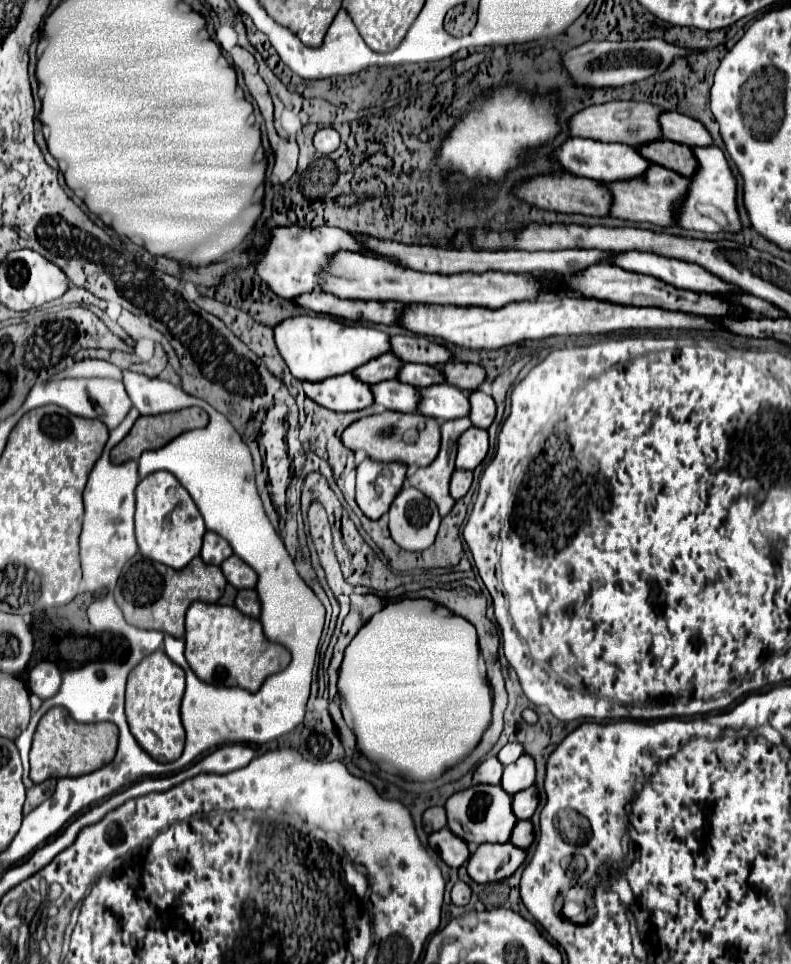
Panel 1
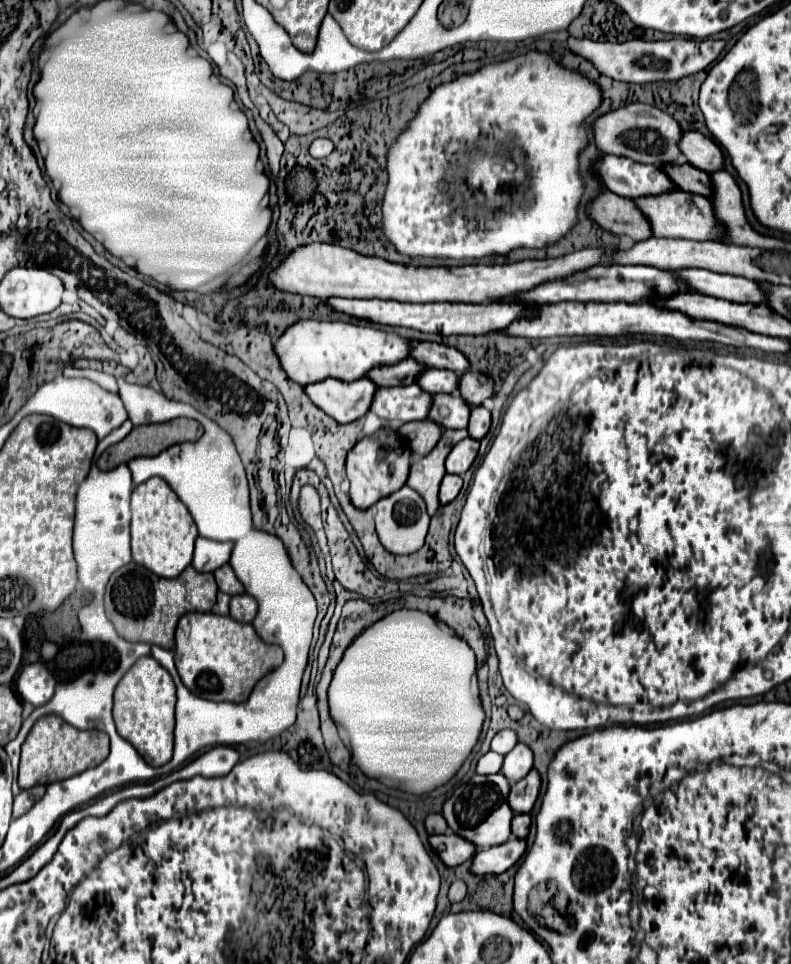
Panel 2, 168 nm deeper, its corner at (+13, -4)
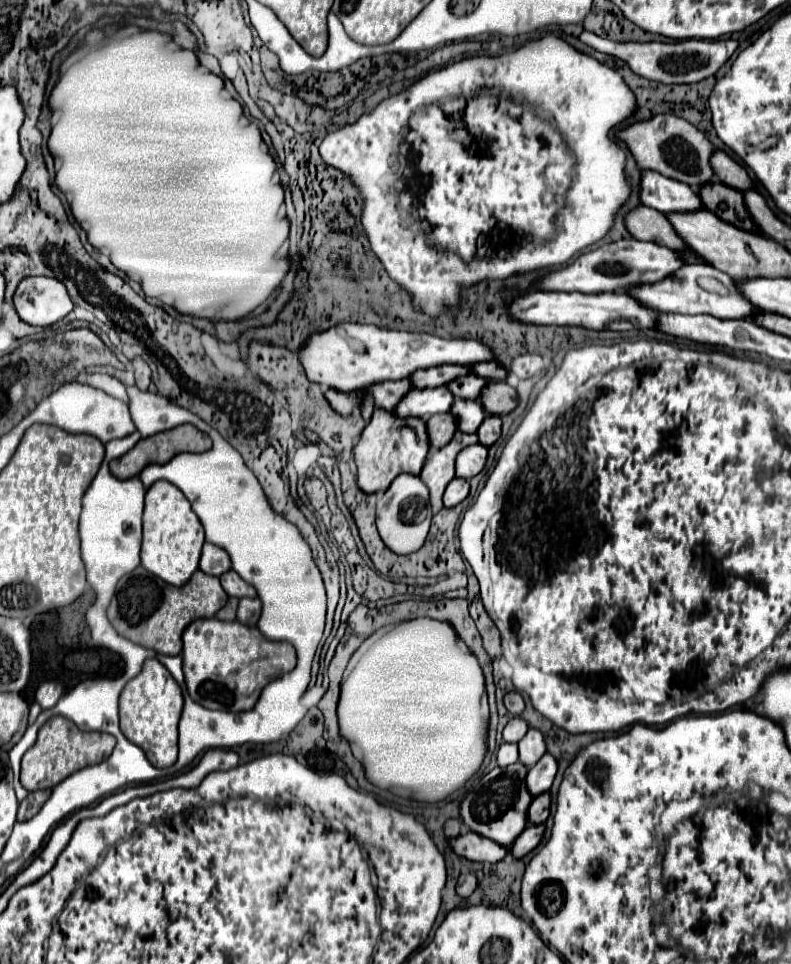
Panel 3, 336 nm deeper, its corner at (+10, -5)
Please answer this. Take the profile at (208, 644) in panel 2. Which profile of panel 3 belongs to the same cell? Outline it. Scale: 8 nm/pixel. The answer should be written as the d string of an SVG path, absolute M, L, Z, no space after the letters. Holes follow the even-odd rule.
M199 619L183 633L183 673L189 695L207 709L249 711L255 707L263 687L289 673L297 665L295 647L287 641L269 641L259 629L253 631L239 621Z

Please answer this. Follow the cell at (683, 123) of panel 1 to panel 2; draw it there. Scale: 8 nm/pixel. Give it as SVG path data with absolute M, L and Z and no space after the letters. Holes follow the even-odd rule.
M682 132L678 140L678 148L692 166L704 172L714 172L722 168L724 162L722 150L700 132Z

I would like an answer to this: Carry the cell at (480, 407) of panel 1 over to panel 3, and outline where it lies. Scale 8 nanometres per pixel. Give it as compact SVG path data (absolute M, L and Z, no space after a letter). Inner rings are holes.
M487 415L483 425L479 427L477 435L479 435L479 441L485 447L491 447L499 439L499 435L501 435L501 417L499 415Z

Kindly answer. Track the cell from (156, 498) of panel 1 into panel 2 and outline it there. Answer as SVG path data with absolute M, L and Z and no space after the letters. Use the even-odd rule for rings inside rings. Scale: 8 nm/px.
M150 478L132 490L132 560L162 578L176 578L190 562L196 524L188 508L162 478Z

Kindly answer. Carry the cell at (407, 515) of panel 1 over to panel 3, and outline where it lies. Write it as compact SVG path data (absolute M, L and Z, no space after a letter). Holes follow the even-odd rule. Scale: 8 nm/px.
M401 473L389 485L389 489L377 501L377 529L383 543L399 555L409 555L421 549L431 525L431 505L429 505L429 489L427 485L411 473Z

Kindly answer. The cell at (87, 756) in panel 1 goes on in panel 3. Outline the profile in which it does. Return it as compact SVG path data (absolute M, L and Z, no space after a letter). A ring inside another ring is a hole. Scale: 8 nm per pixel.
M65 717L49 719L41 729L35 745L23 755L21 761L21 785L27 791L37 789L53 789L71 773L89 767L93 763L101 763L115 749L115 737L99 731L79 731L77 725Z

